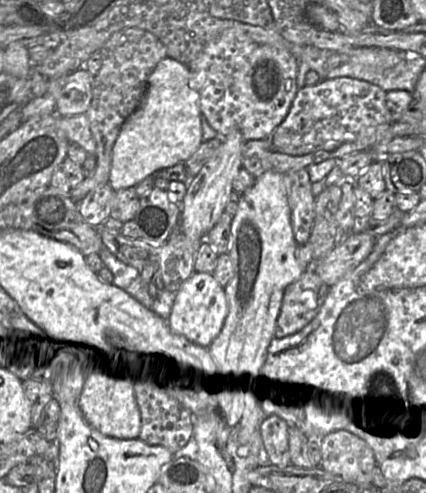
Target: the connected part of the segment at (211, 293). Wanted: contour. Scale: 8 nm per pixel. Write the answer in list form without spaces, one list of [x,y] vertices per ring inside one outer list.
[[[193,273],[175,294],[168,318],[168,326],[177,335],[200,346],[211,346],[224,325],[228,312],[227,296],[224,288],[213,274]]]

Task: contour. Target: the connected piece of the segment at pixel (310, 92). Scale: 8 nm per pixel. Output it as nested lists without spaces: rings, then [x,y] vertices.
[[[350,77],[322,79],[314,86],[298,89],[286,118],[268,139],[276,151],[299,156],[356,138],[366,128],[392,122],[386,94],[379,86],[364,80]]]

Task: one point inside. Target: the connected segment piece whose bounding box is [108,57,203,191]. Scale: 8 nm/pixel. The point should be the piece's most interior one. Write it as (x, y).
(165, 129)

